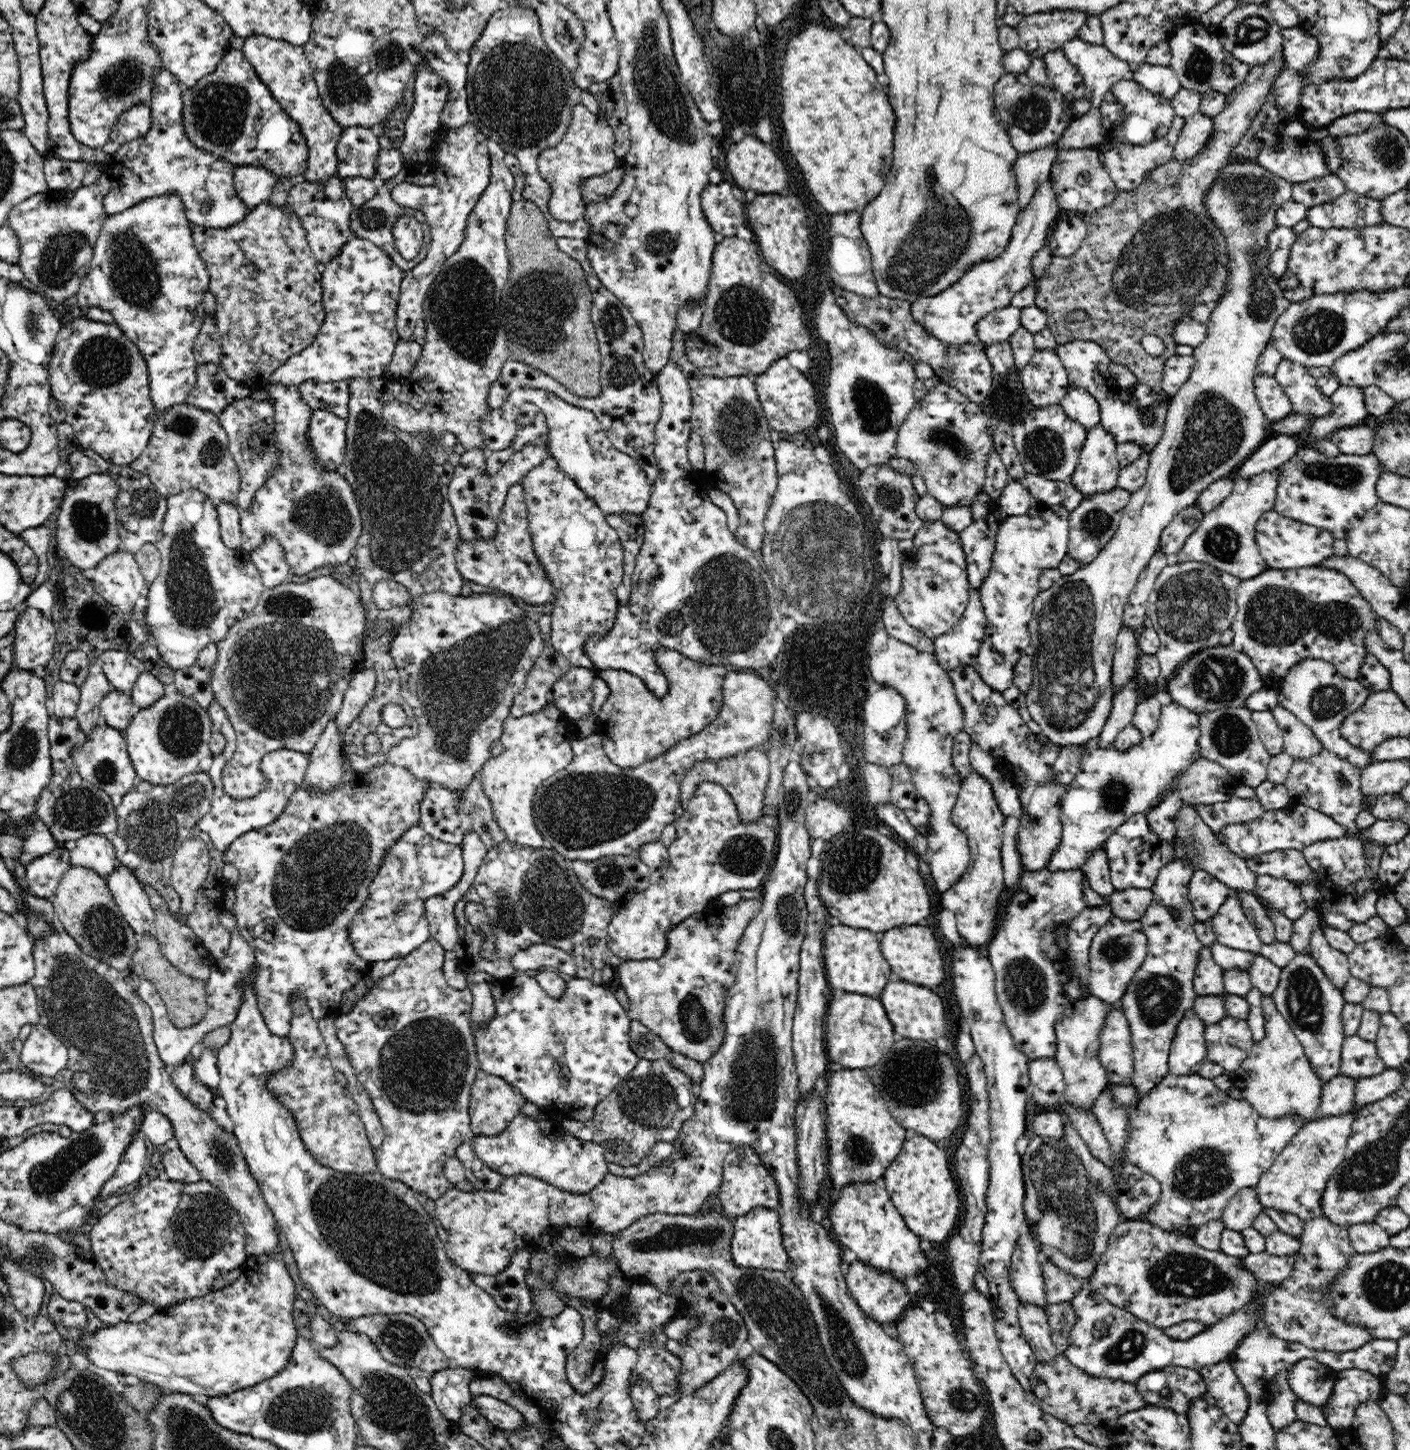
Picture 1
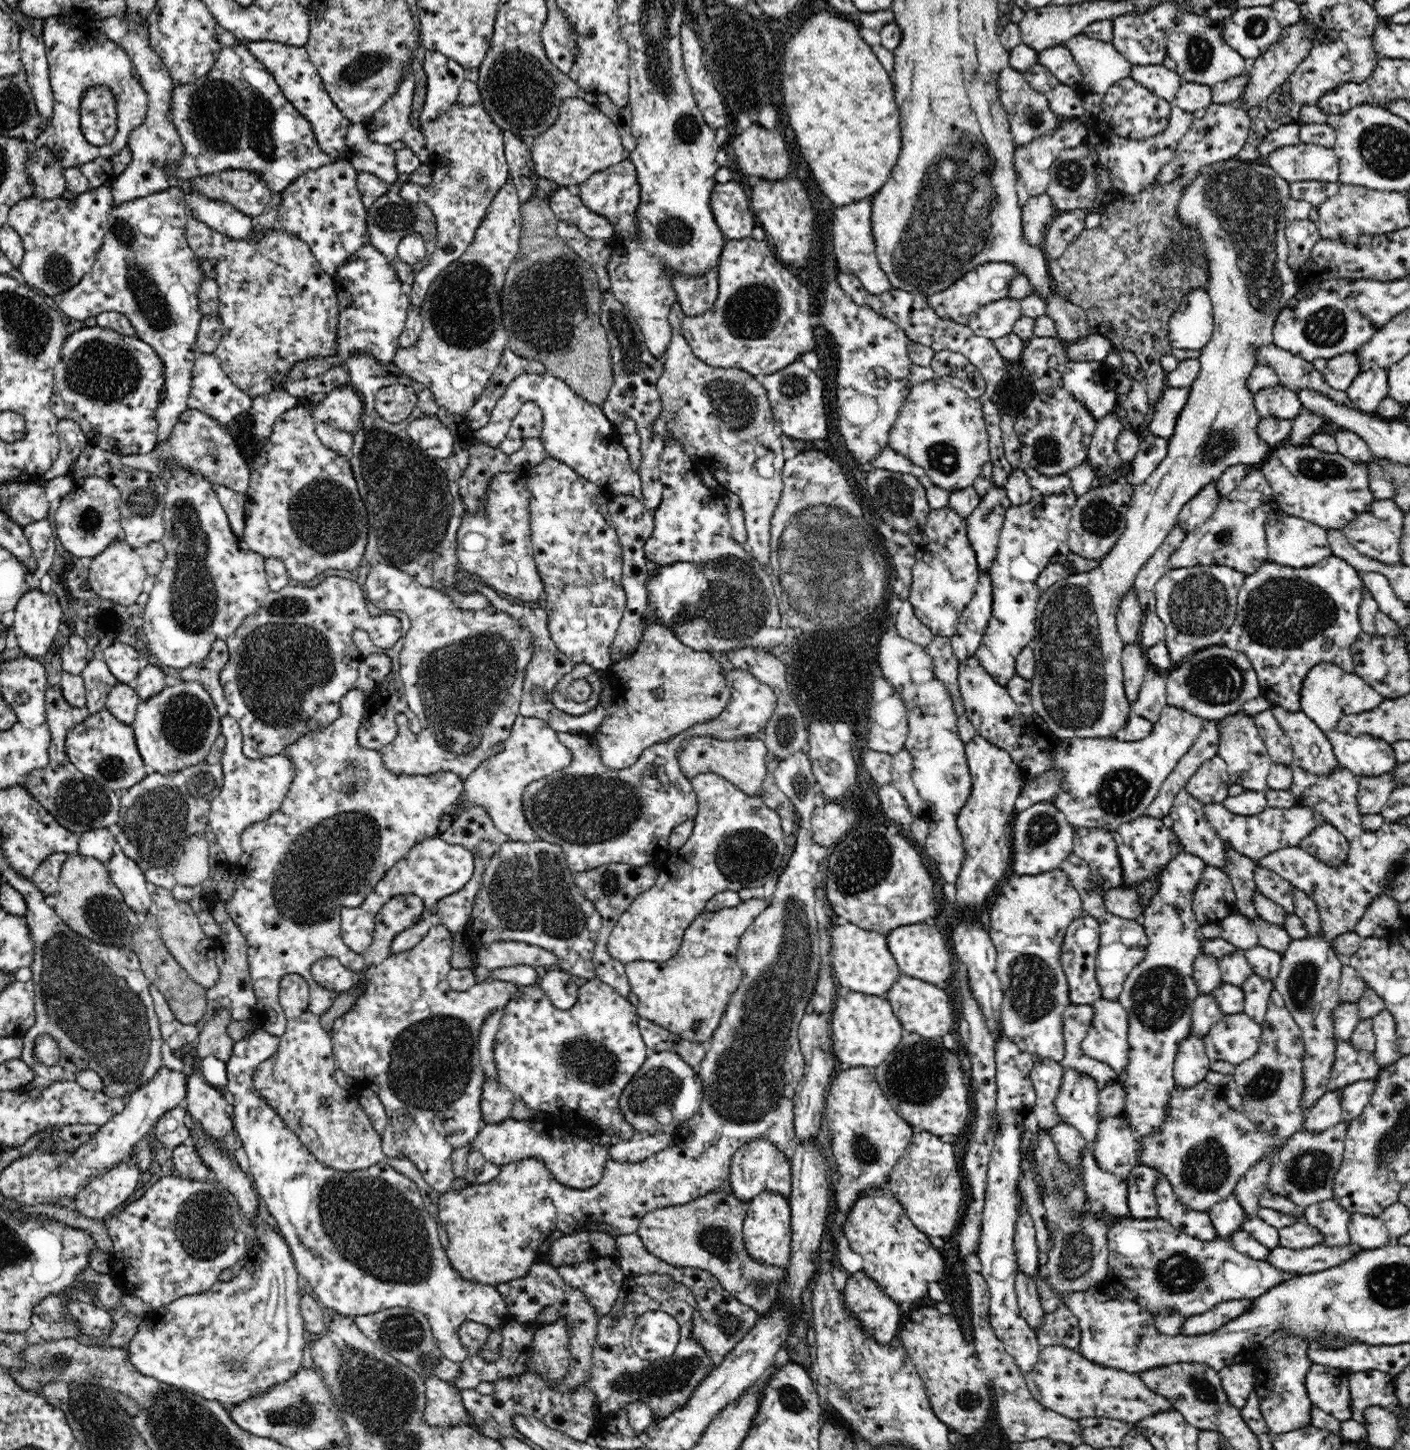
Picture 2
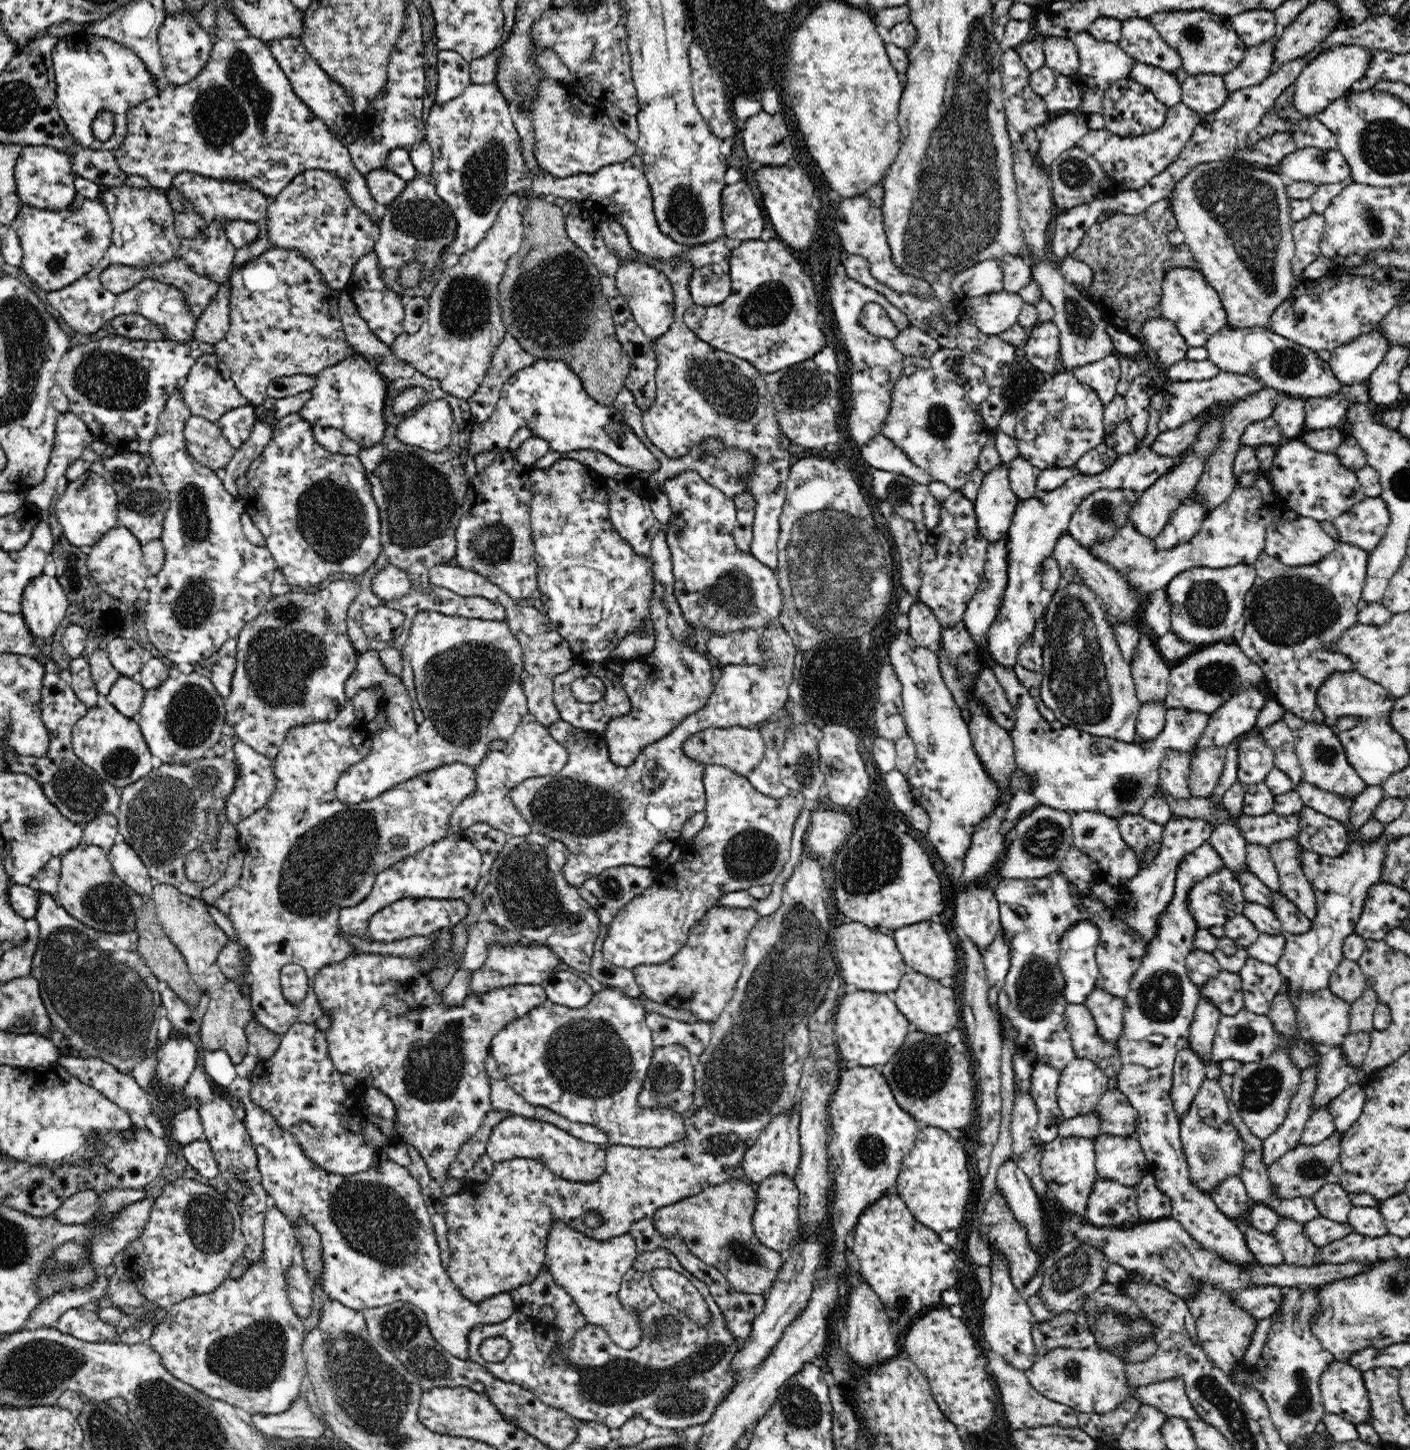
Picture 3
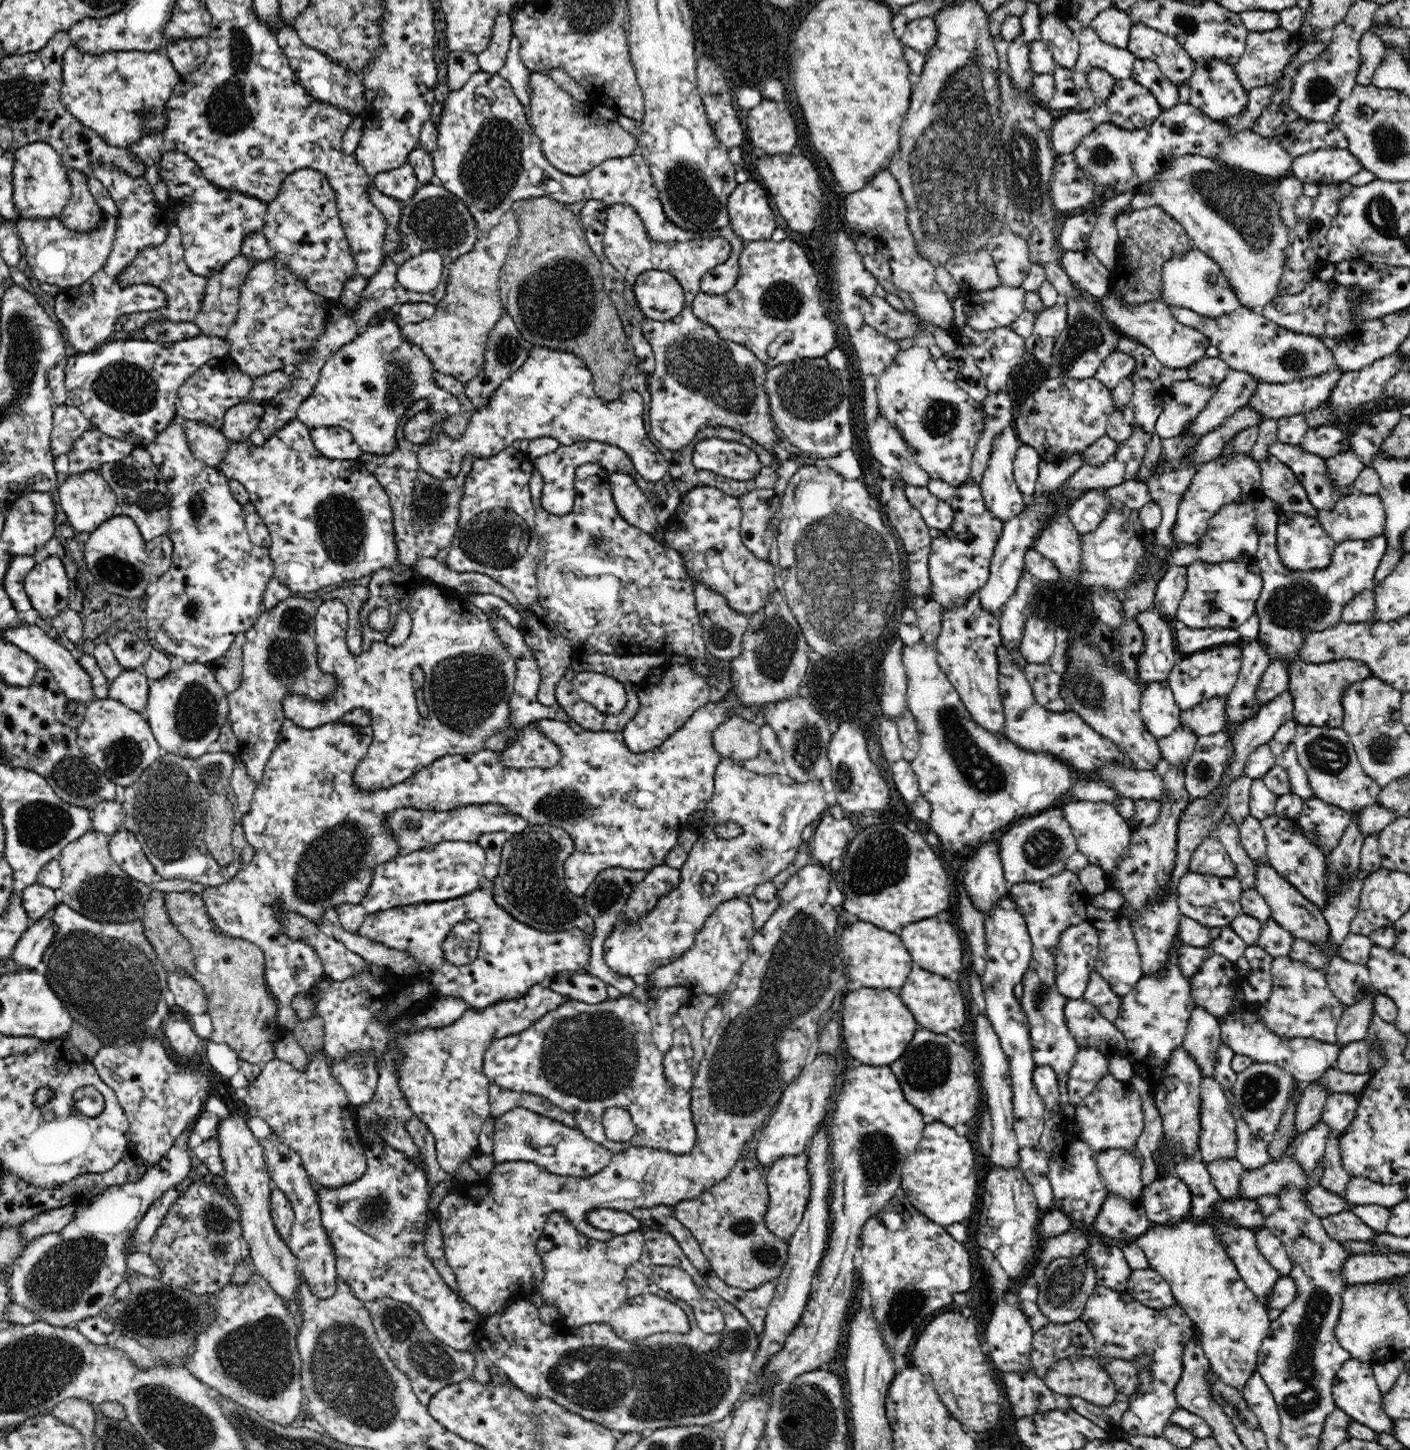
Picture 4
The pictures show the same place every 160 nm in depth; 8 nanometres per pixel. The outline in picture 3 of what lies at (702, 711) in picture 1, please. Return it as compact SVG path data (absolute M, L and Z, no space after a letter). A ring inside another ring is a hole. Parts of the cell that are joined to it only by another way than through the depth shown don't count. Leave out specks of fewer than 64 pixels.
M665 529L658 532L651 542L650 559L653 589L649 600L649 614L655 630L655 645L652 652L643 658L630 660L623 666L621 683L632 708L622 716L613 716L602 732L609 758L612 763L621 767L632 765L644 747L668 736L678 723L704 708L715 689L712 685L714 663L684 641L689 624L674 598L675 576L672 554L665 542Z

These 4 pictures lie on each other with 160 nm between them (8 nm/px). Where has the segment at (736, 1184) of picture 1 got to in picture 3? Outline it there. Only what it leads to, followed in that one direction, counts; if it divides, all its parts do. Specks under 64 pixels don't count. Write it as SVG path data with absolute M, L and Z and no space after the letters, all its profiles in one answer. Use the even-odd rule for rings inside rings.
M799 1105L795 1106L788 1114L774 1116L770 1124L760 1133L755 1143L748 1148L742 1157L740 1166L746 1176L746 1181L753 1184L760 1184L772 1174L785 1174L786 1176L795 1176L800 1158L799 1141Z

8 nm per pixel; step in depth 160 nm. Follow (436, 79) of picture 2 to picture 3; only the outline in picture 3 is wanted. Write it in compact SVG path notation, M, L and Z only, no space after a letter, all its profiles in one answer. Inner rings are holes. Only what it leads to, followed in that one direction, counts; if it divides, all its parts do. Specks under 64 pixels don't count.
M455 50L438 51L436 57L438 82L435 104L450 102L470 84L470 63Z

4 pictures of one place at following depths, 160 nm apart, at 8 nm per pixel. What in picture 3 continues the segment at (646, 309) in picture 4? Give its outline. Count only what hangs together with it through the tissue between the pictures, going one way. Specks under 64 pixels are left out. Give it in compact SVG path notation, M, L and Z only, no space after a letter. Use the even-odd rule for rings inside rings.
M624 259L616 271L616 289L620 297L628 303L631 314L634 316L638 327L651 340L656 340L670 330L674 322L675 297L672 284L666 275L656 268L638 261L638 259Z

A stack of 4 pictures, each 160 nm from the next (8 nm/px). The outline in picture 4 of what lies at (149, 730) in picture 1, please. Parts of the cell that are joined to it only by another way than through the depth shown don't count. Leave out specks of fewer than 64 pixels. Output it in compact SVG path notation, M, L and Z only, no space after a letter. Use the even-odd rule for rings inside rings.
M184 663L175 672L168 671L164 678L150 682L144 716L160 748L196 759L208 753L229 718L227 695L208 664Z

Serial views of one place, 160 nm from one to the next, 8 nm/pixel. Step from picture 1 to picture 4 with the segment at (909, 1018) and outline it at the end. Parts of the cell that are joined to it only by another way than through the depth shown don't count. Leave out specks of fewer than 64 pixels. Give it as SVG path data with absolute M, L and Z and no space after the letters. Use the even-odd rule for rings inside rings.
M914 966L900 990L899 997L912 1011L920 1028L926 1028L936 1034L945 1034L947 1030L956 1030L966 1022L966 1000L958 981L950 981L943 976Z

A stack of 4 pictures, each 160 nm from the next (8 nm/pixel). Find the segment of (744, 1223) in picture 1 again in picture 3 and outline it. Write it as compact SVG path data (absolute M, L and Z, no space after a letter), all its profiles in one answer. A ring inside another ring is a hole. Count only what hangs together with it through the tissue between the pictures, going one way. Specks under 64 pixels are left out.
M772 1174L766 1180L760 1182L757 1194L756 1206L752 1217L752 1226L756 1239L764 1246L776 1251L776 1253L786 1252L791 1248L795 1233L798 1231L799 1220L799 1190L792 1176L785 1174Z

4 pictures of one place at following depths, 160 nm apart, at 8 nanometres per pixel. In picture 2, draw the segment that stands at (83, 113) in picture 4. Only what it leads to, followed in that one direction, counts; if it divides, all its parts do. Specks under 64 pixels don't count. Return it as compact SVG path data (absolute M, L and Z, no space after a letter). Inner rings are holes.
M56 15L44 19L43 24L43 39L45 47L47 48L47 61L49 64L49 76L52 90L54 93L55 104L53 105L53 115L51 116L51 125L48 125L47 129L44 129L40 136L37 136L35 141L36 150L34 154L28 158L26 162L26 175L28 175L29 182L34 185L34 197L40 197L42 200L52 200L56 197L62 196L67 190L66 181L63 177L63 172L67 168L79 167L86 164L86 162L92 162L99 157L110 159L116 154L120 154L120 150L127 146L127 142L130 136L130 132L134 128L138 128L146 118L147 110L149 106L148 95L143 89L143 86L133 68L130 57L124 50L124 47L116 44L113 40L108 38L108 44L94 44L92 38L94 36L86 36L86 46L70 46L78 40L84 40L80 38L82 34L78 34L80 30L74 30L74 27L70 25L70 16L68 15ZM94 85L102 85L110 88L110 91L114 93L116 97L116 110L117 110L117 131L114 138L104 146L92 146L83 135L81 131L80 118L80 99L83 92L88 87Z

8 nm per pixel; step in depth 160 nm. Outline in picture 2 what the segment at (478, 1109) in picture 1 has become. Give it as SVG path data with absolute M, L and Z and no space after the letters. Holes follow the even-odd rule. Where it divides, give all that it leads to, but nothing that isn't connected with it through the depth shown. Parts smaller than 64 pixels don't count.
M488 1077L483 1084L480 1108L485 1124L496 1124L509 1118L516 1095L498 1079Z

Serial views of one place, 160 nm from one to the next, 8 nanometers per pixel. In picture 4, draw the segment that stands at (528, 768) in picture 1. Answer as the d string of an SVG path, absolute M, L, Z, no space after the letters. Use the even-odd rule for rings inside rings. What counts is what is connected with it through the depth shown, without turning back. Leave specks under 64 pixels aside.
M536 721L523 724L520 729L514 729L513 733L510 745L501 750L504 769L551 770L560 763L562 759L560 748L536 727ZM490 803L468 804L464 807L446 811L444 814L442 812L424 812L423 810L402 808L394 810L390 816L386 816L385 824L395 835L403 854L431 847L448 840L477 843L478 838L488 832L506 832L516 836L529 826L526 820L511 813L506 807Z

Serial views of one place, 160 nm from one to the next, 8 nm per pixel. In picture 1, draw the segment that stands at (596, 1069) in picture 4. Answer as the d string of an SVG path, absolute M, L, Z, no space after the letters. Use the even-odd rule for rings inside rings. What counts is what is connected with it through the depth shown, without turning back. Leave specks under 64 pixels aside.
M517 973L511 978L499 979L492 981L491 994L494 998L494 1006L496 1012L482 1028L473 1029L474 1039L476 1039L476 1052L480 1069L491 1075L499 1076L506 1082L518 1088L518 1091L526 1097L527 1102L532 1102L540 1106L548 1106L552 1110L558 1108L568 1108L571 1111L571 1117L579 1121L590 1121L595 1111L595 1106L602 1102L612 1091L613 1088L626 1077L629 1072L636 1066L638 1058L630 1046L630 1025L631 1018L626 1014L616 996L612 993L611 987L607 985L594 984L591 980L585 978L574 977L565 984L565 991L559 997L550 996L539 984L535 977L529 977L521 973Z

